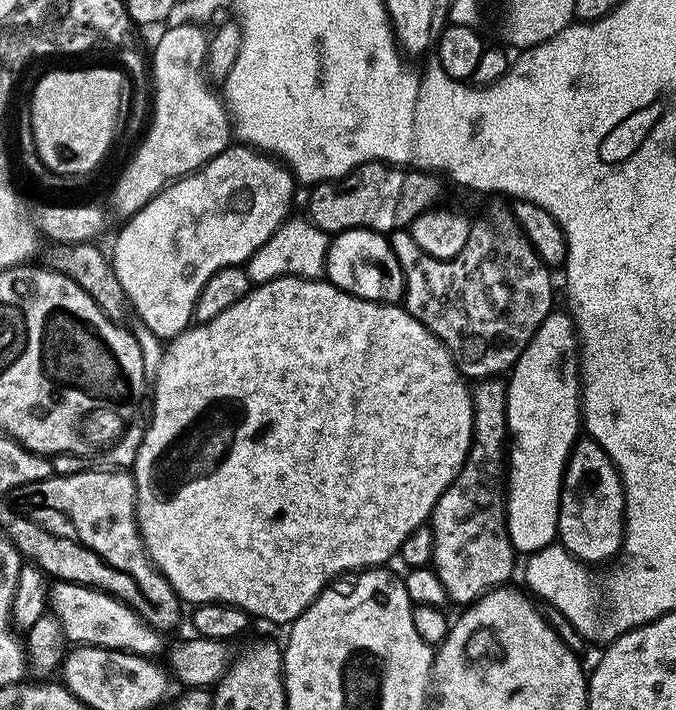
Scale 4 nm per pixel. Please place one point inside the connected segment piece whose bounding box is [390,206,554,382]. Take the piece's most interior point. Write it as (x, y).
(485, 304)

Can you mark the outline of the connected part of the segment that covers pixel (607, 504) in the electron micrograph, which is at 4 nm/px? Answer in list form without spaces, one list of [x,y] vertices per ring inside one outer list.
[[[594,439],[577,440],[568,455],[560,487],[556,535],[568,553],[588,566],[611,561],[624,542],[624,487],[620,471]]]

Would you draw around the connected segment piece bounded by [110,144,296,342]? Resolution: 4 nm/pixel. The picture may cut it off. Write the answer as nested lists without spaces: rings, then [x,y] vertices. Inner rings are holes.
[[[232,144],[222,154],[218,154],[211,159],[210,162],[197,169],[189,176],[181,177],[177,181],[173,181],[154,198],[142,207],[133,215],[129,217],[128,221],[124,222],[122,230],[119,232],[112,252],[110,251],[110,259],[114,266],[114,272],[118,277],[118,282],[122,285],[122,290],[126,291],[127,298],[132,303],[132,309],[139,321],[142,321],[158,338],[163,341],[171,341],[176,339],[184,332],[184,330],[191,325],[195,315],[195,308],[197,298],[199,298],[202,287],[210,280],[214,273],[220,269],[231,268],[247,263],[247,260],[252,257],[258,249],[268,241],[273,233],[280,228],[280,226],[289,217],[290,206],[294,198],[294,186],[296,187],[296,179],[287,167],[281,161],[275,160],[267,153],[260,152],[245,144]]]

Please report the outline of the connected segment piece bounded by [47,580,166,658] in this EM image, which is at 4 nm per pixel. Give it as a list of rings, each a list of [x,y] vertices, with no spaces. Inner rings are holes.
[[[56,580],[48,588],[47,607],[51,615],[58,618],[64,627],[64,635],[73,645],[89,644],[99,648],[113,648],[119,652],[131,652],[134,656],[155,657],[155,652],[163,653],[165,637],[157,628],[152,628],[123,600],[89,588],[86,584],[71,584],[68,580]]]

